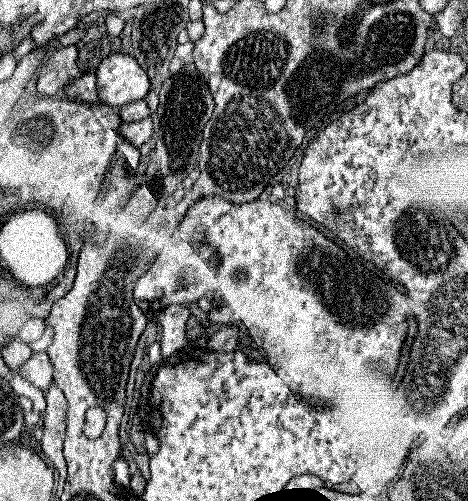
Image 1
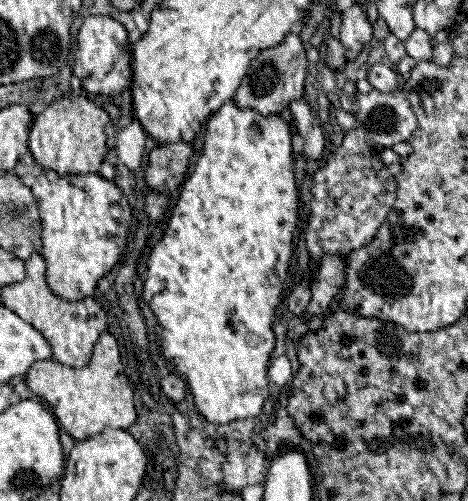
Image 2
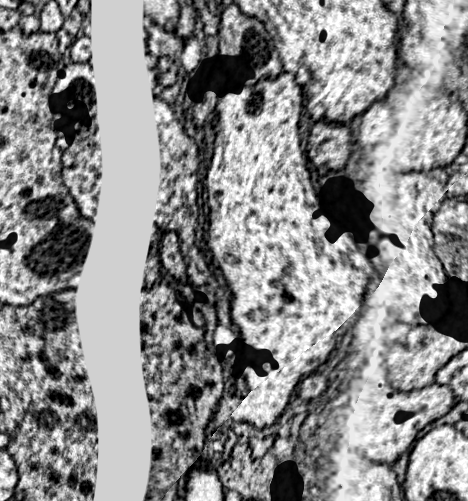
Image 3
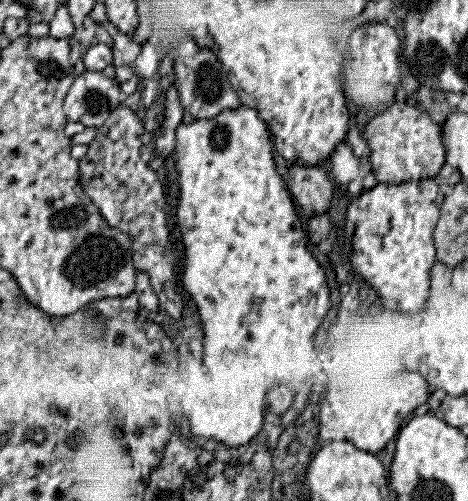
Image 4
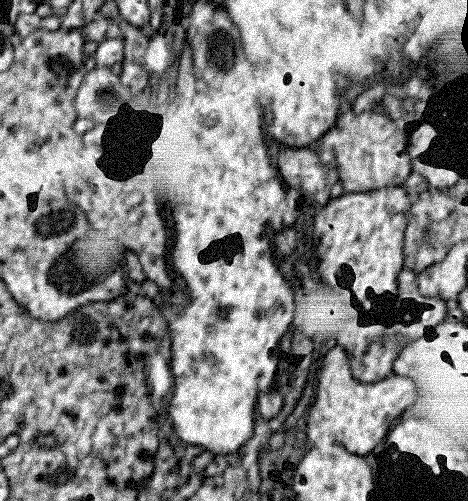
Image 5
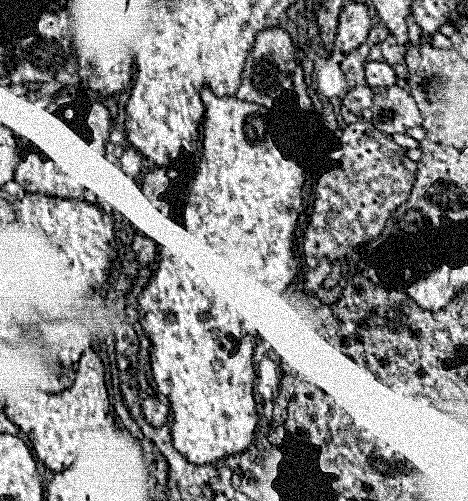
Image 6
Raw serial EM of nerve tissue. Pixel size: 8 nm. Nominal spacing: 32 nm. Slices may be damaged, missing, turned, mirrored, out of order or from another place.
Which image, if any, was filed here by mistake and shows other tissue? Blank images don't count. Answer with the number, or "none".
1

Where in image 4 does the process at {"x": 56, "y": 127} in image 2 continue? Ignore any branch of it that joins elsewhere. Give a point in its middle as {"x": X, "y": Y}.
{"x": 404, "y": 145}

